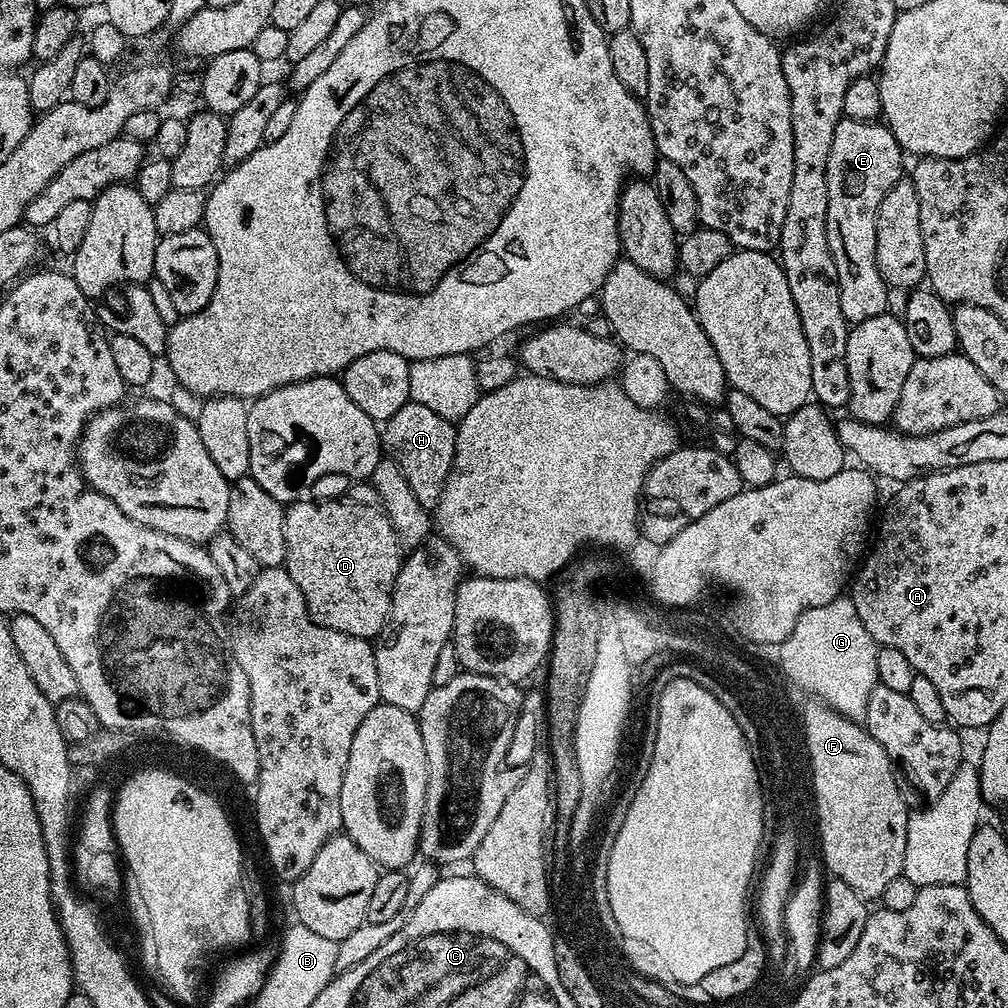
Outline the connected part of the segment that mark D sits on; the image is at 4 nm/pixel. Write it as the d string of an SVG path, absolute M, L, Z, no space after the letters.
M356 482L351 485L345 496L337 500L324 500L315 504L308 498L301 498L287 505L284 514L284 541L286 554L283 567L287 568L290 578L302 590L313 616L328 628L342 634L379 637L392 609L392 591L402 563L400 540L394 526L382 506L382 498L372 488L371 483Z

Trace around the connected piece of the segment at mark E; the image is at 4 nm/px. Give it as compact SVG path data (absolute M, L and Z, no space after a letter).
M842 118L834 130L834 142L830 146L830 158L826 162L826 190L828 209L826 210L826 238L830 242L830 254L838 270L838 286L842 298L842 314L849 325L866 322L866 318L878 318L889 311L888 283L882 278L876 261L876 227L878 226L878 206L882 198L902 178L900 167L905 157L900 143L888 129L888 125L875 120L850 120Z

